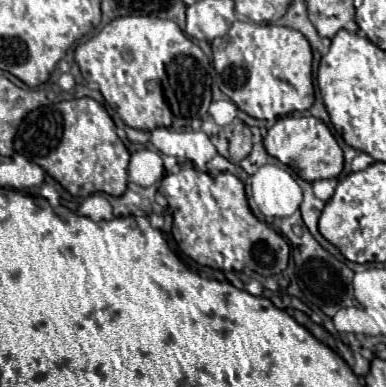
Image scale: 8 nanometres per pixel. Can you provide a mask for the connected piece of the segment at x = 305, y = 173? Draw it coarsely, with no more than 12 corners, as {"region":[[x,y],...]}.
{"region":[[314,116],[278,118],[264,148],[306,182],[336,178],[344,158]]}

